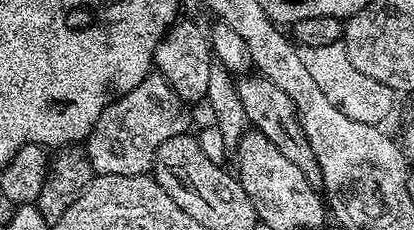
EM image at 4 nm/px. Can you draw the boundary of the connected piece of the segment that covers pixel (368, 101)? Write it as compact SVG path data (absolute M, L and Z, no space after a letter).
M342 42L336 44L324 44L324 48L308 48L303 46L300 49L300 60L304 60L304 68L308 68L308 76L320 84L320 92L332 100L344 116L352 116L352 120L360 120L364 124L377 126L385 123L385 118L394 110L394 98L396 92L380 80L372 80L372 76L364 76L352 60L348 60L348 52Z

